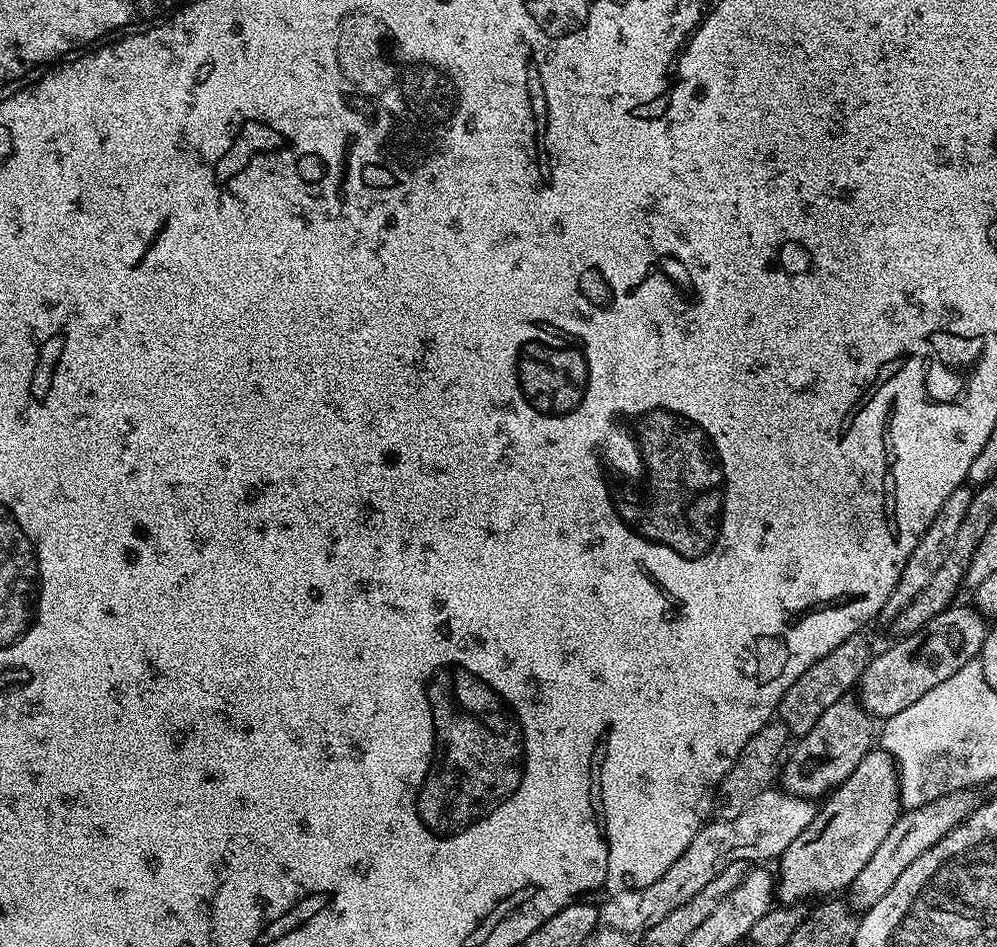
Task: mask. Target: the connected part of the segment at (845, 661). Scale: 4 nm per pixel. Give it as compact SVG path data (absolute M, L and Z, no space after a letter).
M855 632L853 636L846 638L846 642L834 646L834 650L826 654L826 658L818 658L818 662L814 662L814 666L810 666L810 670L806 670L806 674L802 674L802 678L798 678L798 682L794 682L790 690L786 690L778 716L793 737L806 735L834 702L847 697L859 685L862 674L874 655L874 647L866 637L864 632Z

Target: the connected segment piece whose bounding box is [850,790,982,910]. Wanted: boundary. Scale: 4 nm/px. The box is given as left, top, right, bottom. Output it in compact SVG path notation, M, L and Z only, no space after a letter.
M976 790L951 792L921 808L901 811L894 826L890 826L890 834L886 834L882 846L874 850L870 862L866 862L866 866L862 866L861 872L858 873L858 878L854 878L850 895L861 904L861 909L867 910L882 902L882 898L886 898L886 894L894 890L894 882L898 882L906 866L911 866L921 854L926 854L926 850L930 850L930 846L934 846L934 842L946 838L946 834L950 834L954 826L961 824L971 812L980 807L980 794Z

